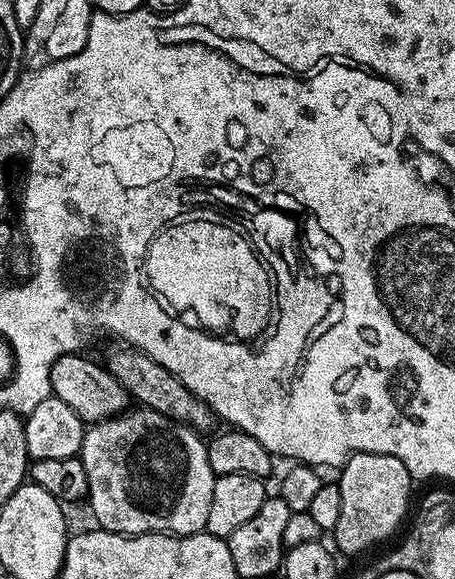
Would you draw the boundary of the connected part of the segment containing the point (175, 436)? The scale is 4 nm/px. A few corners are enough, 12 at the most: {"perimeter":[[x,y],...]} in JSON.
{"perimeter":[[144,407],[90,424],[100,528],[202,532],[202,434]]}

